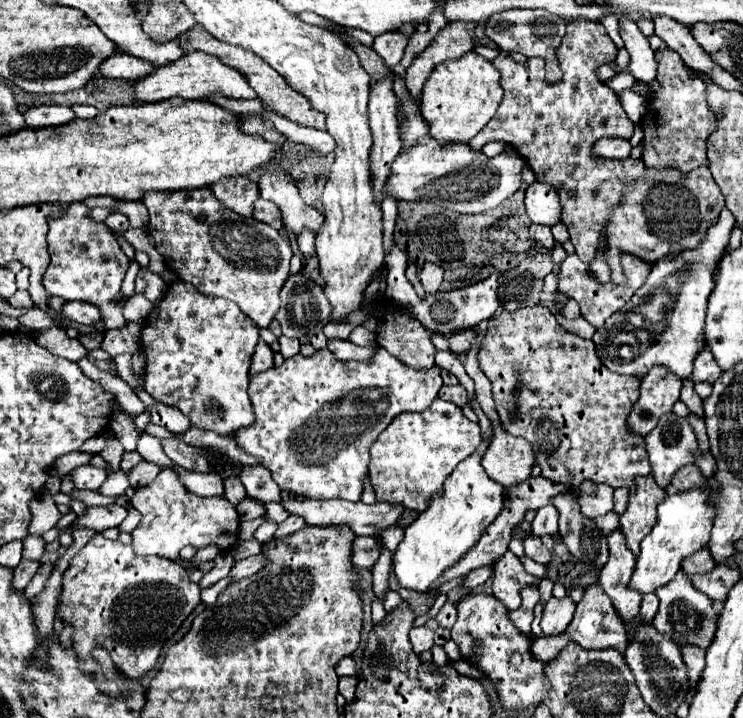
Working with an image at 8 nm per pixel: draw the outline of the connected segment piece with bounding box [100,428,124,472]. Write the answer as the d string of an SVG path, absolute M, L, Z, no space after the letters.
M110 428L106 432L102 432L102 436L106 440L106 448L100 452L100 456L110 464L110 472L116 472L118 464L120 464L120 458L124 454L124 448L122 448L122 444L118 442L116 434Z

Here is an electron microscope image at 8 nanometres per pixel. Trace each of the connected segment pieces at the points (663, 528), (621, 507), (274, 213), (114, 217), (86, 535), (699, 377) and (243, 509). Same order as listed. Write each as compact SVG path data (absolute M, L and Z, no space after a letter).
M696 450L694 452L694 466L702 472L706 482L702 486L688 488L688 490L678 492L674 496L666 496L664 502L658 506L656 526L640 542L642 550L640 550L640 556L636 558L636 570L634 570L634 576L630 580L630 588L638 590L642 594L654 592L658 586L668 584L682 570L682 562L686 556L692 556L694 552L708 548L710 530L712 530L714 512L716 512L716 504L712 502L712 498L716 498L720 494L720 486L716 480L716 458L712 456L710 450L708 452Z
M618 488L614 492L614 512L622 514L628 506L628 498L630 498L630 488Z
M258 196L258 198L256 198L252 216L254 216L256 220L262 220L262 222L270 224L270 226L272 226L272 228L276 228L276 230L282 230L282 222L280 222L278 206L276 206L276 204L272 204L272 202L268 202L268 200L264 200L262 196Z
M112 212L110 216L108 216L108 222L106 224L110 224L108 228L112 228L112 230L124 230L126 226L130 228L130 222L128 222L128 218L124 216L124 214L120 214L120 212Z
M78 528L78 530L74 530L74 532L72 532L74 544L68 548L68 556L74 556L74 554L76 554L80 548L84 548L96 534L98 534L98 532L96 532L96 530L90 530L90 528Z
M702 350L702 352L698 354L698 360L694 360L692 380L694 380L694 382L714 382L716 378L720 378L718 366L714 364L714 358L710 356L710 352Z
M246 496L238 506L236 506L238 514L240 514L240 520L254 520L254 518L260 518L260 516L266 516L266 508L262 502Z

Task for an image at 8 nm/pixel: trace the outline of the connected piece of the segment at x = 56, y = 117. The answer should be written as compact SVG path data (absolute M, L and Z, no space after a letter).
M36 106L30 108L28 112L24 112L26 116L26 124L30 128L48 128L48 126L62 126L68 124L76 118L74 110L70 106Z

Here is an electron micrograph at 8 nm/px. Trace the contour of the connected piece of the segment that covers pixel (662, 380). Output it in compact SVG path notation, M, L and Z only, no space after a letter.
M654 366L642 380L640 398L630 412L630 428L640 436L646 436L660 416L672 412L674 402L680 398L682 380L674 376L666 366Z

